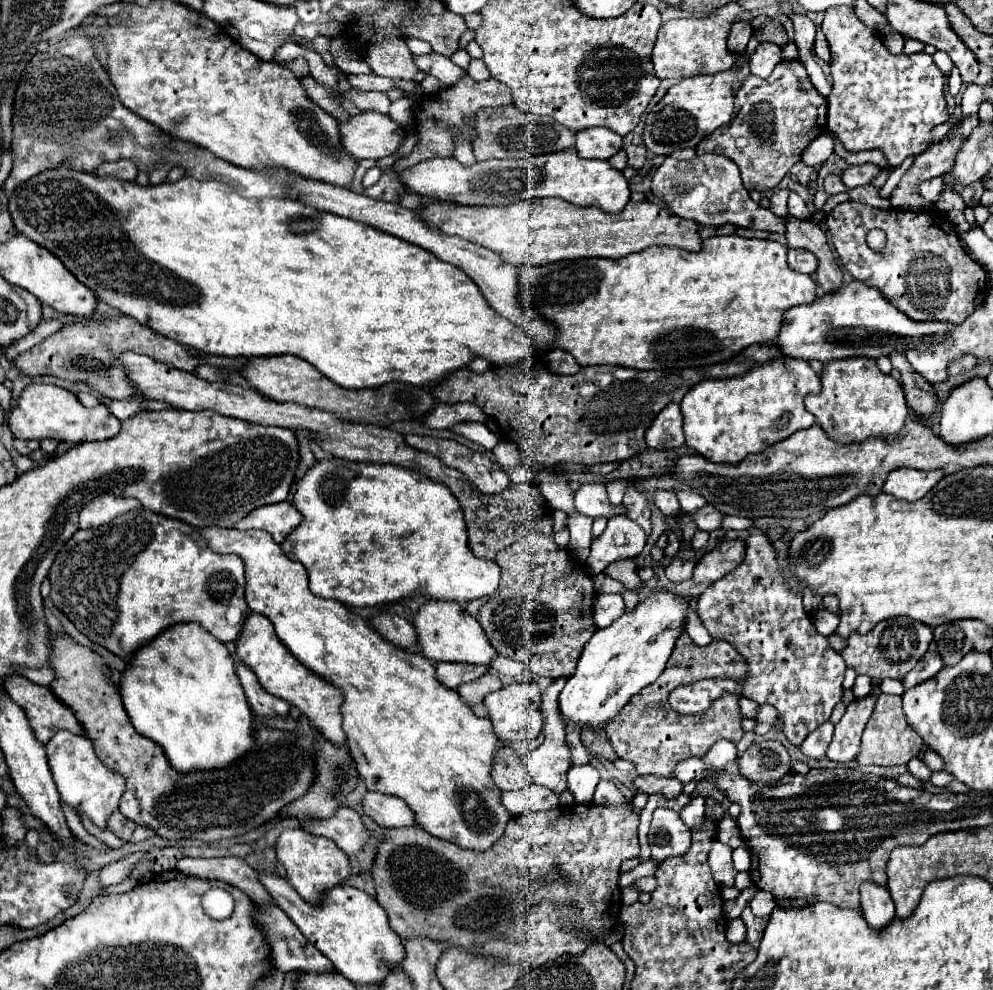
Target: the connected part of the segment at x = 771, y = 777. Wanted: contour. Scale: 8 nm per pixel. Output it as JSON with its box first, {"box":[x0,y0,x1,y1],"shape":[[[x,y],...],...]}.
{"box":[739,740,791,786],"shape":[[[775,740],[755,742],[739,758],[739,770],[747,780],[769,786],[789,774],[791,756],[781,742]]]}

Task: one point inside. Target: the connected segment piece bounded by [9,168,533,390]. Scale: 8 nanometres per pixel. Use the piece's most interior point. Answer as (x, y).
(195, 262)

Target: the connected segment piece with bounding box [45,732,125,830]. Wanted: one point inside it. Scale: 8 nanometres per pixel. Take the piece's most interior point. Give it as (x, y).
(86, 786)

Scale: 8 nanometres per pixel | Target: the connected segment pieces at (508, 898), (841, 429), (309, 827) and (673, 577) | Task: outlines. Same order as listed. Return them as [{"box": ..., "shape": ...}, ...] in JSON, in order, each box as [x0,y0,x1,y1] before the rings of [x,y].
[{"box":[373,804,639,970],"shape":[[[571,804],[571,806],[557,806],[543,812],[533,812],[527,816],[515,816],[507,822],[505,834],[491,846],[491,850],[479,852],[479,850],[465,850],[455,846],[449,840],[441,840],[425,832],[423,828],[391,828],[385,832],[375,866],[373,866],[373,880],[377,890],[377,902],[385,908],[391,928],[403,938],[431,938],[435,942],[445,942],[447,946],[459,946],[465,952],[479,954],[483,958],[493,958],[497,962],[509,962],[511,966],[527,966],[527,970],[535,966],[543,966],[545,962],[551,962],[559,958],[561,954],[581,954],[591,940],[583,936],[575,936],[573,930],[575,924],[587,924],[587,928],[595,928],[595,932],[607,932],[607,928],[615,928],[615,920],[621,910],[621,888],[619,888],[619,868],[625,860],[639,856],[639,842],[637,842],[637,824],[639,816],[635,812],[629,812],[625,808],[601,808],[597,804]]]},{"box":[805,358,907,444],"shape":[[[847,358],[827,362],[821,374],[821,384],[821,392],[815,396],[809,394],[805,398],[805,406],[831,440],[853,444],[867,438],[889,438],[901,432],[907,418],[903,388],[895,378],[883,374],[875,366],[875,360]]]},{"box":[301,806,371,856],"shape":[[[341,806],[327,820],[305,820],[301,826],[311,834],[331,838],[349,856],[361,852],[371,836],[361,820],[361,814],[349,806]]]},{"box":[665,558,695,582],"shape":[[[675,558],[675,560],[665,568],[665,576],[667,576],[671,582],[685,582],[685,580],[689,580],[689,578],[693,576],[693,568],[695,568],[695,562]]]}]

